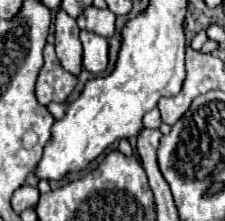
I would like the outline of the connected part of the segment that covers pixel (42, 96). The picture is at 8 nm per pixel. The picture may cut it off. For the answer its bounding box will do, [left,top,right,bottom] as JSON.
[35,43,77,105]

